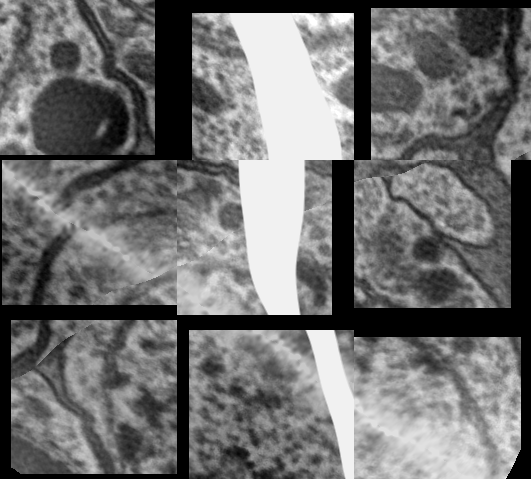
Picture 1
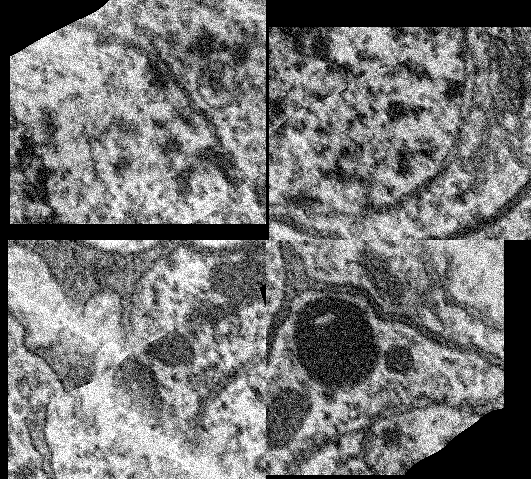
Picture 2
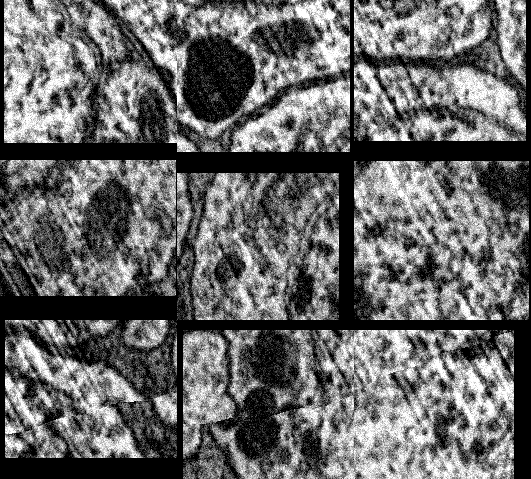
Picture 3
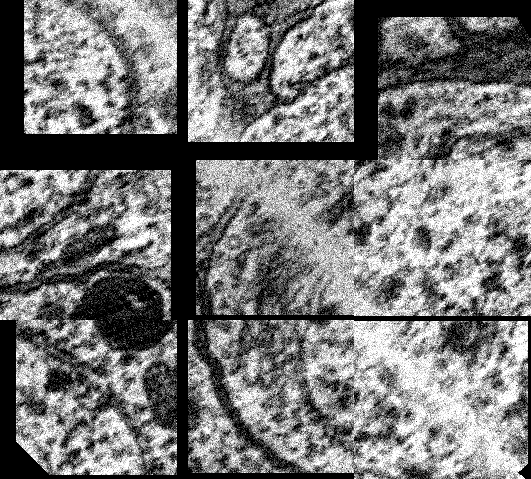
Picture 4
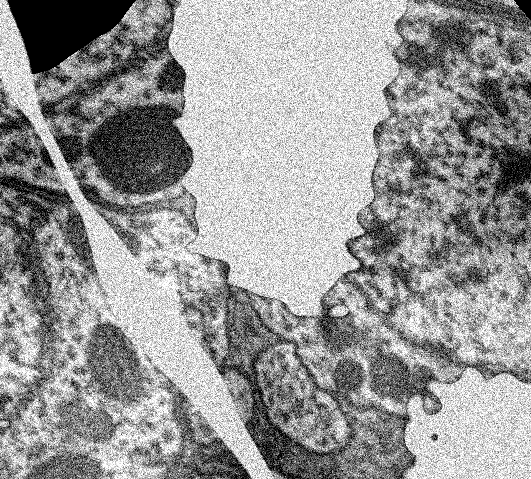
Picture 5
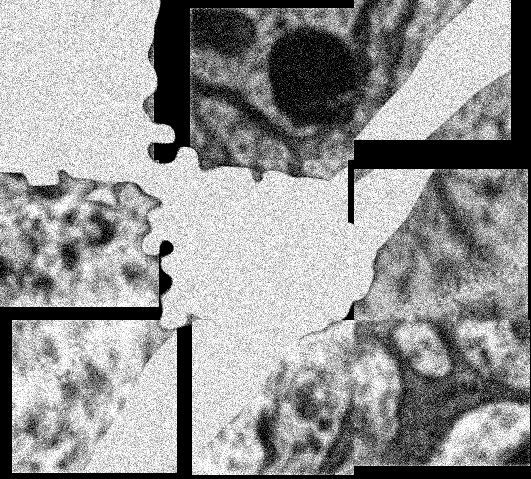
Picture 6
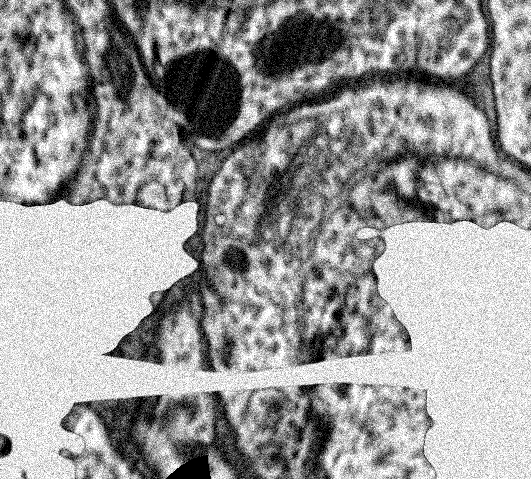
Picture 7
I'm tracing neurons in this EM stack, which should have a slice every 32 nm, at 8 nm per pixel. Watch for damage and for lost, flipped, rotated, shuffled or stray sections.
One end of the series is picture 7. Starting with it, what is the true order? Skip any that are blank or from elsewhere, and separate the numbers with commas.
7, 6, 4, 2, 1, 5, 3

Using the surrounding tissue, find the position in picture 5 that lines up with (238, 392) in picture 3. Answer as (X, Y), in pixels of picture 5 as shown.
(324, 379)

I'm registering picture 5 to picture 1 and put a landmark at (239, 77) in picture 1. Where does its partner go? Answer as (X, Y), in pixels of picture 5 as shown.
(72, 293)

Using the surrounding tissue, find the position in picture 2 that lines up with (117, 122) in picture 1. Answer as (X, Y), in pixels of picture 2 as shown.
(329, 307)

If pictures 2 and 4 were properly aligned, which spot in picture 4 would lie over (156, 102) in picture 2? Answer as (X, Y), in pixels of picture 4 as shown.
(410, 164)

